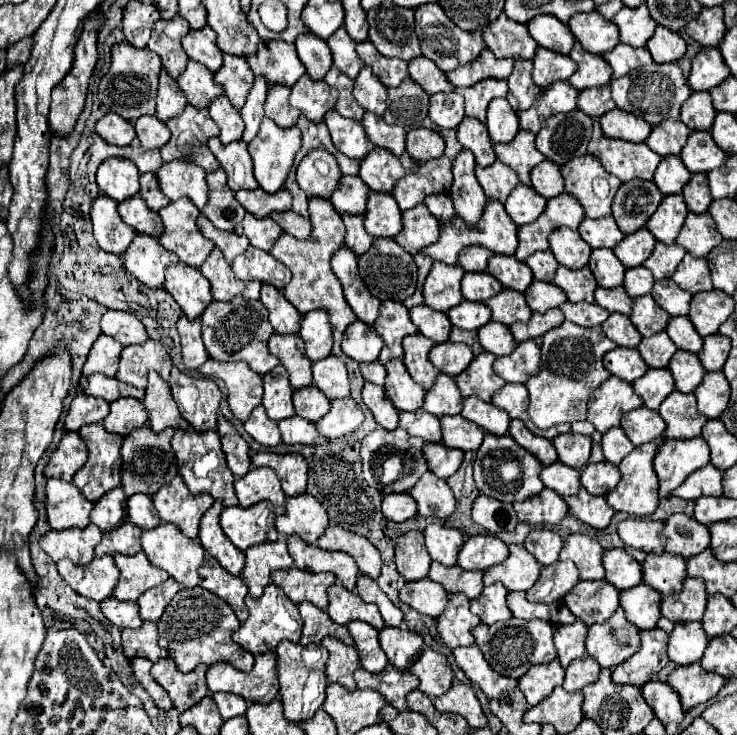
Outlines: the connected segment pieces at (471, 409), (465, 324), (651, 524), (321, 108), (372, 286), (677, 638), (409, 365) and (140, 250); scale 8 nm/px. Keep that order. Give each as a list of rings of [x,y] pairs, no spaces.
[[[477,398],[463,400],[461,416],[475,422],[485,432],[495,434],[495,436],[505,436],[509,430],[509,420],[511,420],[505,410],[501,410],[493,404],[485,404],[483,400],[477,400]]]
[[[463,300],[457,308],[451,308],[447,316],[459,330],[479,330],[485,322],[491,320],[491,312],[485,304],[471,304],[467,300]]]
[[[629,518],[617,526],[619,538],[625,542],[625,546],[643,550],[647,554],[665,552],[663,544],[661,544],[661,530],[663,530],[663,522],[643,520],[643,518]]]
[[[307,74],[297,80],[291,88],[291,106],[301,110],[313,124],[323,122],[325,114],[335,108],[339,92],[331,88],[325,80],[311,80]]]
[[[375,238],[369,252],[359,258],[359,274],[373,296],[379,300],[395,300],[405,302],[415,292],[417,284],[417,266],[413,256],[401,248],[393,238]]]
[[[685,622],[675,624],[673,632],[669,634],[669,646],[667,656],[677,666],[687,666],[693,662],[699,662],[709,638],[705,636],[705,630],[701,622]]]
[[[421,332],[409,334],[403,340],[403,350],[405,350],[403,364],[409,370],[411,378],[415,382],[419,382],[425,390],[429,390],[439,376],[437,368],[429,362],[429,352],[433,346],[435,346],[435,342],[425,338]]]
[[[137,234],[133,244],[123,254],[125,268],[145,286],[149,288],[163,288],[165,282],[165,268],[169,264],[177,264],[177,256],[165,250],[157,238]]]

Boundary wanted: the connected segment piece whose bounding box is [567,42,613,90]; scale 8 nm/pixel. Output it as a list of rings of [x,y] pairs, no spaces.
[[[575,42],[569,56],[577,62],[577,72],[567,80],[573,88],[585,90],[585,88],[601,88],[609,84],[613,76],[613,68],[609,68],[603,56],[585,52],[579,42]]]

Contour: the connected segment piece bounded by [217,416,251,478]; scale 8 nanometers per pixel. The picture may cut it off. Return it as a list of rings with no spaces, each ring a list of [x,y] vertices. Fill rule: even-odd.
[[[219,416],[217,430],[219,430],[219,436],[221,436],[227,466],[231,468],[235,478],[245,476],[249,472],[249,468],[251,468],[251,456],[249,456],[247,442],[237,434],[233,424],[229,420],[225,420],[223,416]]]

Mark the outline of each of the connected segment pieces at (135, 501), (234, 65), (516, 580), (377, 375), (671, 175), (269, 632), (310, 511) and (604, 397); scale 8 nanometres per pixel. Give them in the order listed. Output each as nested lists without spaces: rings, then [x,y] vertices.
[[[137,494],[137,496],[127,498],[127,518],[129,518],[129,522],[133,522],[135,526],[139,526],[143,530],[151,530],[151,528],[159,526],[159,516],[155,512],[151,496]]]
[[[225,54],[223,56],[223,66],[215,74],[215,80],[217,80],[217,84],[223,86],[227,98],[239,110],[245,104],[245,100],[247,100],[247,96],[253,88],[255,76],[253,76],[253,72],[247,64],[247,58]]]
[[[517,544],[509,546],[509,558],[485,572],[483,582],[485,586],[491,586],[495,582],[501,582],[509,592],[513,590],[529,590],[541,572],[541,564],[523,548]]]
[[[367,362],[367,364],[361,364],[361,374],[365,380],[375,382],[377,386],[383,386],[387,370],[381,366],[381,362],[371,362],[371,364]]]
[[[667,156],[657,166],[653,182],[657,184],[657,188],[661,190],[663,196],[669,196],[669,194],[681,194],[683,186],[689,182],[689,178],[691,178],[691,174],[681,164],[681,158],[679,156]]]
[[[269,584],[263,592],[261,598],[251,598],[247,596],[245,598],[245,604],[249,608],[249,618],[241,624],[241,628],[233,634],[233,640],[245,648],[247,652],[251,654],[263,654],[267,650],[275,650],[277,644],[281,640],[291,640],[291,642],[299,642],[301,638],[301,616],[299,616],[299,610],[297,606],[285,596],[285,592],[281,592],[281,588],[277,588],[275,584]]]
[[[311,494],[287,498],[287,512],[275,520],[275,528],[279,534],[295,534],[307,544],[315,544],[315,540],[325,532],[327,526],[327,512]]]
[[[611,376],[589,398],[587,420],[603,434],[613,426],[619,426],[621,416],[629,410],[641,408],[643,400],[635,394],[633,386],[621,378]]]

